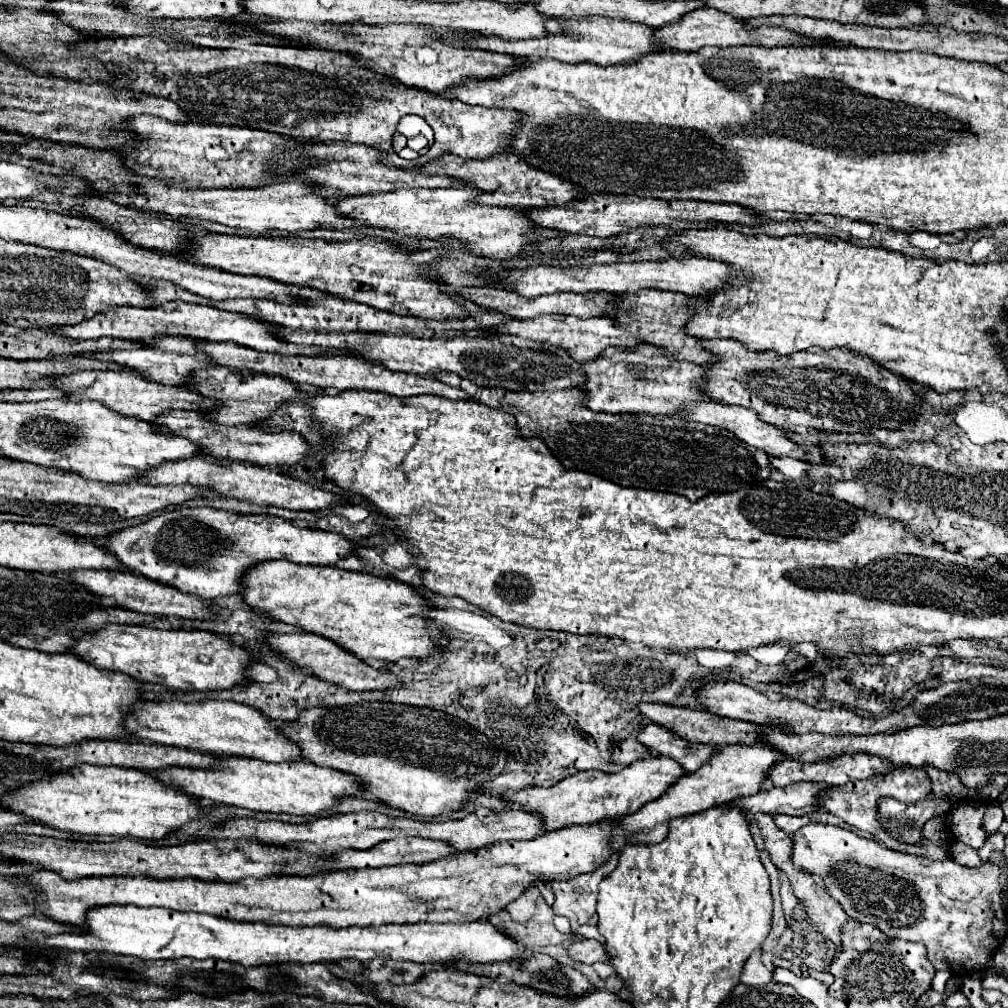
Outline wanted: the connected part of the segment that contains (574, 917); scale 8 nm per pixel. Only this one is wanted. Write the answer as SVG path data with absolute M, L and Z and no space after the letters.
M611 852L611 856L597 866L589 874L581 874L577 878L567 878L567 880L557 880L551 882L551 888L555 892L555 904L553 912L559 916L569 918L571 930L577 930L583 924L593 924L597 926L597 884L615 870L618 864L617 852Z

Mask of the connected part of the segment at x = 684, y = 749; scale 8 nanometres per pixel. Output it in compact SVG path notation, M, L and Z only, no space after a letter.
M657 724L643 726L637 740L649 748L651 756L673 758L685 772L701 768L715 754L713 746L681 740L673 732L661 728Z

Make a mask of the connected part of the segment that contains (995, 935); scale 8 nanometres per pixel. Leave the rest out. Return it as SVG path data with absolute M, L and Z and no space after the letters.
M807 824L803 826L799 832L795 832L795 844L793 844L793 864L805 872L811 872L811 874L817 874L821 876L821 880L825 882L827 886L827 892L829 896L833 896L841 908L857 922L863 922L863 924L873 924L877 926L879 930L885 930L885 934L893 936L893 938L903 938L903 940L909 940L909 942L923 942L927 946L927 954L929 954L929 962L935 966L935 970L949 970L953 972L955 976L967 976L971 972L985 972L985 964L987 964L987 958L993 954L993 950L997 950L1005 936L1007 936L1007 906L1005 906L1005 886L1007 886L1007 876L1001 872L1001 866L995 866L995 864L989 864L985 862L983 866L979 866L979 870L971 870L967 866L959 866L955 864L951 858L947 860L941 860L941 862L935 862L931 858L925 858L925 856L911 856L911 854L903 854L903 852L895 852L895 850L889 850L885 848L883 844L875 842L875 840L867 840L867 838L859 838L857 834L849 832L849 830L843 830L843 828L837 828L837 826L829 826L829 824Z

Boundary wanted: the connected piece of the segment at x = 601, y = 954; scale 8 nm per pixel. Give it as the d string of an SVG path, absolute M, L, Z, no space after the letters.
M577 940L577 942L573 942L573 946L567 952L569 952L569 956L573 960L587 962L587 964L607 962L609 960L607 950L597 940Z

